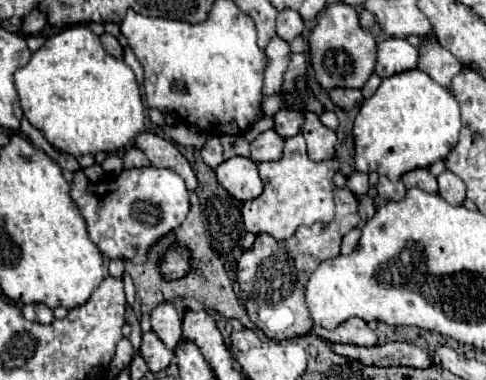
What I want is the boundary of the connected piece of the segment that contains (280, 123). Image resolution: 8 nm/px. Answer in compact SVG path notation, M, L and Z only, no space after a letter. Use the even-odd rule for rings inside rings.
M281 109L275 117L273 117L273 121L275 121L275 131L277 131L277 135L281 135L281 137L293 137L293 135L297 135L299 131L301 131L301 123L303 123L303 113L297 113L297 111L285 111L285 109Z

